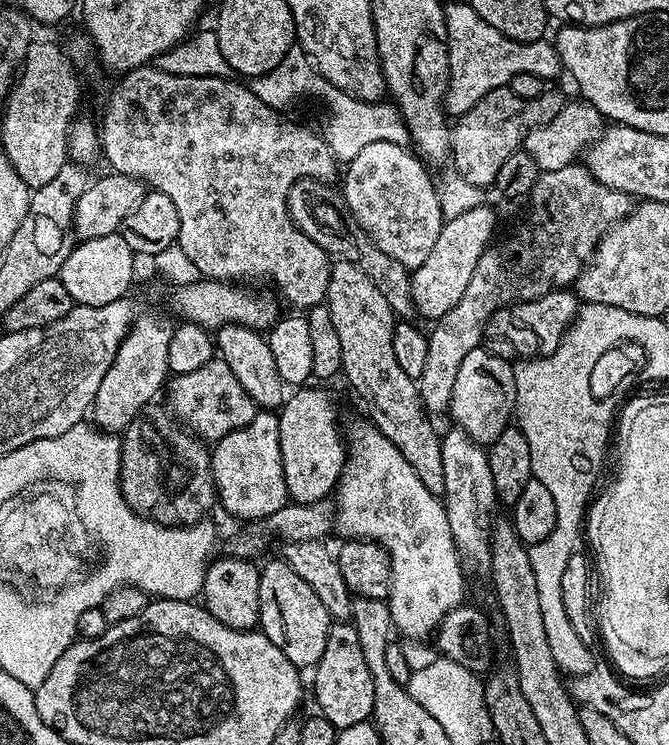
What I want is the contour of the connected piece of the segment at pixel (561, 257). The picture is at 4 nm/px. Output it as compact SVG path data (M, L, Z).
M573 162L562 166L562 170L541 172L538 182L534 182L526 197L527 204L528 209L525 210L520 225L505 240L497 239L489 244L482 258L478 258L478 266L474 266L474 275L470 277L458 306L454 306L454 310L449 310L444 317L435 321L431 325L432 332L427 333L426 367L422 370L418 387L424 411L429 414L440 411L443 413L447 409L454 378L458 376L458 366L462 366L462 358L466 358L470 350L481 347L483 340L480 339L485 339L488 321L501 310L507 309L504 308L507 304L512 306L522 300L537 300L548 292L575 285L578 274L596 253L598 242L623 216L632 211L634 200L624 192L604 186L598 178L594 178L594 174L590 174L583 163Z

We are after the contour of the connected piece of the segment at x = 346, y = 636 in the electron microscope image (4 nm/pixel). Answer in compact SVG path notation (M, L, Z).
M334 622L330 626L326 634L326 650L322 650L322 658L314 666L315 672L319 715L328 719L335 729L354 726L371 717L374 710L374 678L370 678L370 666L366 666L366 658L362 658L362 645L358 642L358 630L351 622Z

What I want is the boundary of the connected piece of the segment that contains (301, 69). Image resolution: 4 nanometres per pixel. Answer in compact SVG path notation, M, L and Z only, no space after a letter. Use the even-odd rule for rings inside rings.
M293 46L286 58L282 58L282 62L274 66L274 70L255 77L250 87L255 96L262 98L262 102L277 110L285 110L284 108L290 107L303 96L324 104L322 135L326 146L332 151L332 157L341 165L347 166L358 155L358 150L362 150L362 146L370 146L370 142L394 142L402 145L409 143L408 127L395 103L360 100L334 86L298 46Z

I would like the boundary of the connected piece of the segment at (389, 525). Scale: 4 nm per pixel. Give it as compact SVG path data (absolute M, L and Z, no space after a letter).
M356 420L346 428L344 468L340 471L339 483L334 489L334 528L341 532L341 537L375 540L384 547L392 571L392 585L387 599L392 627L397 633L401 632L412 640L424 640L427 636L429 639L439 628L442 618L446 618L450 610L465 603L466 569L460 555L456 553L456 543L450 534L450 522L446 518L443 499L426 490L394 442L387 440L375 424L364 420Z

